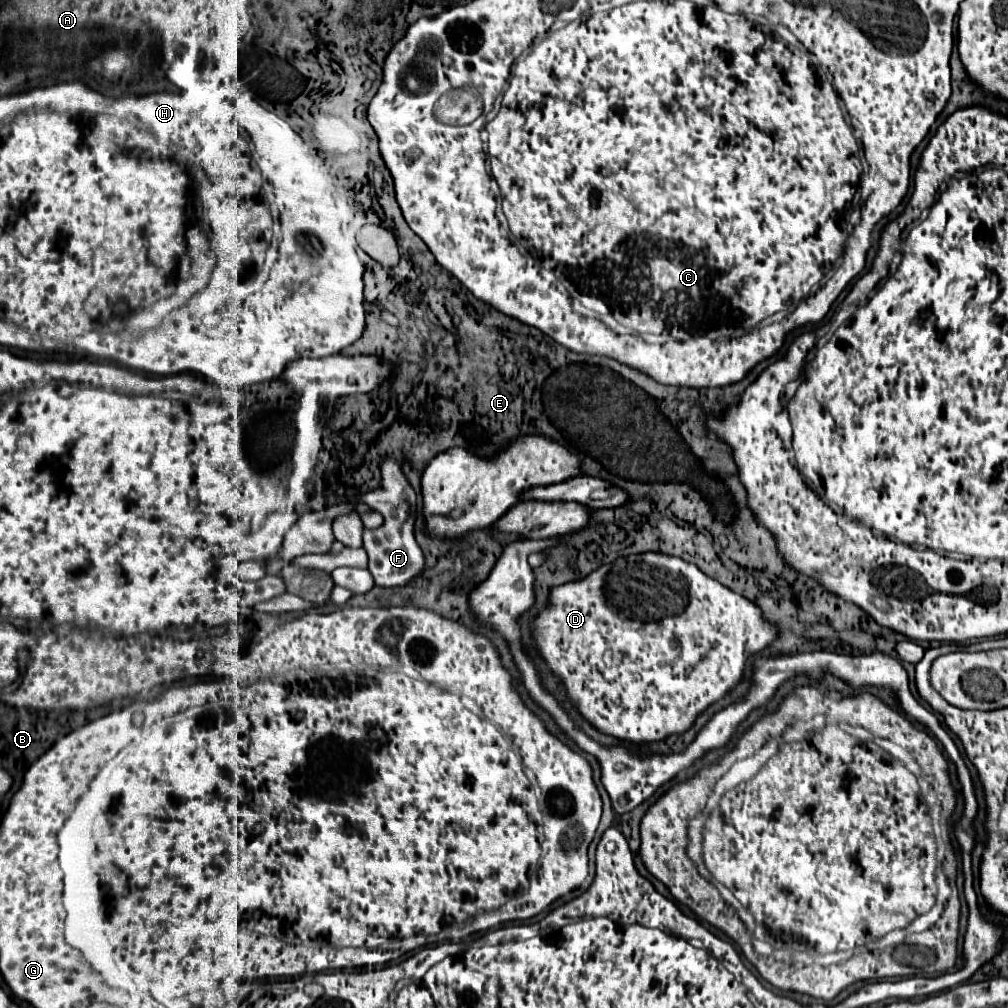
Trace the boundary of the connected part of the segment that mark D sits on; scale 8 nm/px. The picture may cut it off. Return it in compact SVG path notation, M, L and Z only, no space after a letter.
M643 553L643 555L631 555L627 559L619 557L615 563L601 565L597 571L593 571L589 577L585 577L581 581L573 581L573 583L555 587L551 591L551 605L535 619L533 631L535 631L535 641L539 643L547 665L551 667L553 673L557 673L561 677L563 687L567 689L569 697L573 699L577 711L591 725L595 725L599 731L603 731L607 735L615 735L619 739L627 739L627 741L635 741L635 743L659 741L659 739L665 739L667 735L687 731L693 725L695 717L703 709L707 709L711 703L719 701L729 689L733 689L743 677L747 657L753 653L759 653L761 649L767 647L767 643L775 641L779 629L773 623L763 621L761 609L755 603L751 603L749 599L723 587L715 579L701 573L695 565L691 565L679 557L667 557L661 553Z

